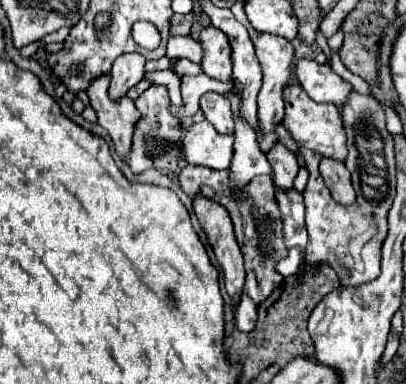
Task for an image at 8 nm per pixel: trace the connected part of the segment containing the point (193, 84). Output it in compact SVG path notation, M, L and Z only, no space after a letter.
M199 74L199 76L185 76L181 78L181 94L183 94L183 104L181 106L175 106L171 104L169 106L169 112L175 116L175 118L187 118L187 116L195 116L197 114L197 104L199 104L199 98L213 90L213 92L221 92L229 88L229 84L225 82L217 82L215 78L205 78L205 74Z

